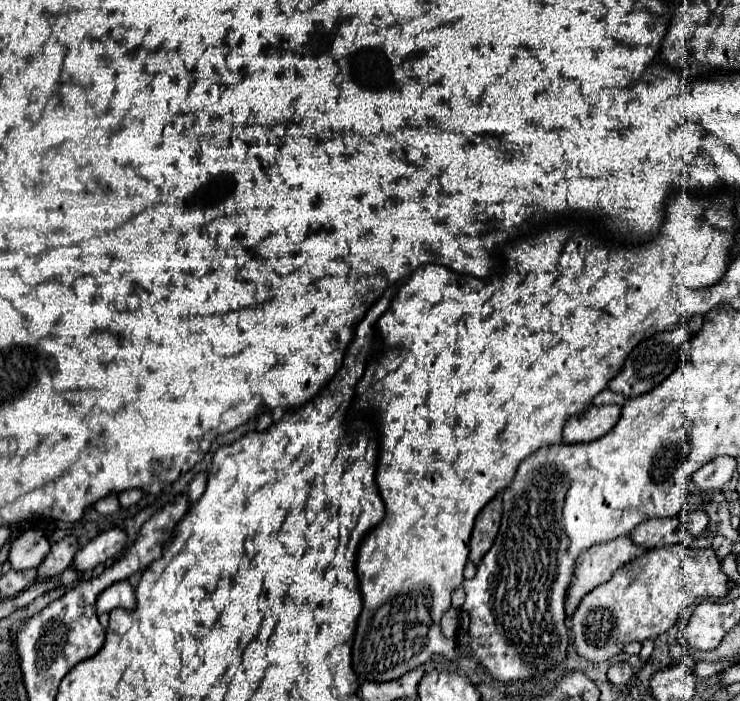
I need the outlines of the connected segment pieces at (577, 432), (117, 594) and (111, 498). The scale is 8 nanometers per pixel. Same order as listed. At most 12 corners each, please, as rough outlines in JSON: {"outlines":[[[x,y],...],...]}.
{"outlines":[[[618,405],[590,407],[570,417],[566,443],[588,443],[606,435],[620,419]],[[128,581],[104,589],[96,601],[98,613],[136,605]],[[116,493],[96,501],[100,515],[114,515],[120,509]]]}

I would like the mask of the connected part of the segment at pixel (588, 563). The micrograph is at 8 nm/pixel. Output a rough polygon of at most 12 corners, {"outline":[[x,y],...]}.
{"outline":[[628,535],[598,543],[576,559],[566,615],[580,599],[646,547]]}

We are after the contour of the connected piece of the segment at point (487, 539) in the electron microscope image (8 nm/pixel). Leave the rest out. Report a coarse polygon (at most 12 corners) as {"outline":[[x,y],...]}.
{"outline":[[496,495],[476,517],[470,561],[476,565],[492,547],[502,517]]}

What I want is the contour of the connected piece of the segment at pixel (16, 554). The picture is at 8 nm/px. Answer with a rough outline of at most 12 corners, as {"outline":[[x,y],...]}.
{"outline":[[28,527],[8,555],[12,569],[36,569],[50,551],[38,527]]}

